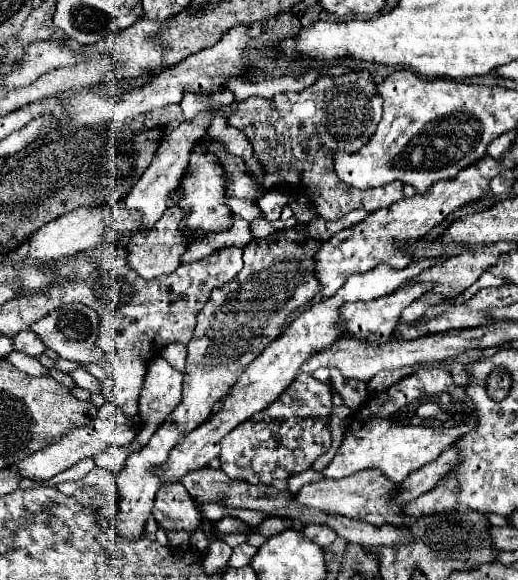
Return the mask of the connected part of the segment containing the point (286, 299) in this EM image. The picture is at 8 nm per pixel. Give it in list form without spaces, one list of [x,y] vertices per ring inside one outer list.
[[[357,209],[335,221],[317,217],[309,225],[275,231],[265,239],[251,239],[251,243],[243,247],[245,267],[239,271],[239,275],[235,275],[235,279],[231,279],[223,287],[217,287],[211,293],[211,299],[199,313],[193,337],[187,343],[183,399],[179,407],[175,407],[175,411],[167,417],[167,423],[163,423],[153,433],[153,437],[141,451],[135,451],[127,457],[125,467],[115,476],[121,495],[121,507],[113,527],[117,529],[117,533],[121,533],[123,539],[139,539],[145,531],[145,521],[151,515],[155,493],[159,489],[159,479],[155,479],[155,475],[151,475],[149,471],[151,465],[163,463],[171,447],[175,447],[175,443],[179,443],[183,435],[187,435],[199,423],[203,423],[203,419],[207,419],[207,415],[211,413],[211,405],[215,401],[221,401],[227,391],[237,383],[237,373],[243,371],[265,349],[267,343],[279,337],[279,327],[285,323],[287,315],[293,309],[313,301],[313,297],[319,293],[319,283],[315,283],[311,267],[315,251],[335,231],[359,223],[359,219],[363,219],[365,215],[367,211]]]

